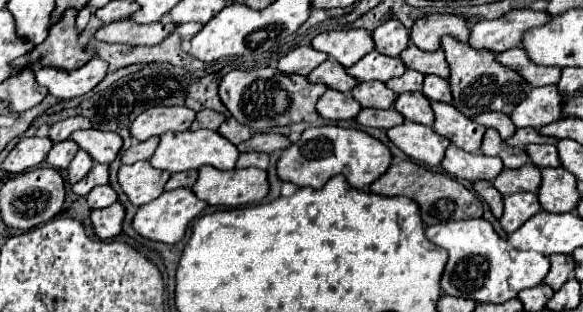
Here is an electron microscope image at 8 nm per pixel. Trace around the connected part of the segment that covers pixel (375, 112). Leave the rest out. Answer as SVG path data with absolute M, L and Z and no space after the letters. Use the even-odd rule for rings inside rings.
M361 109L357 115L357 121L365 127L381 127L391 129L395 125L401 125L405 121L403 115L399 115L397 109Z

